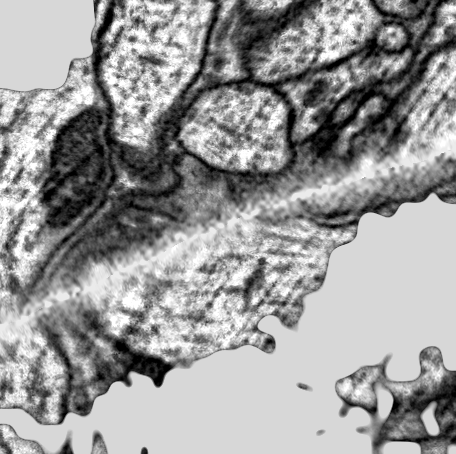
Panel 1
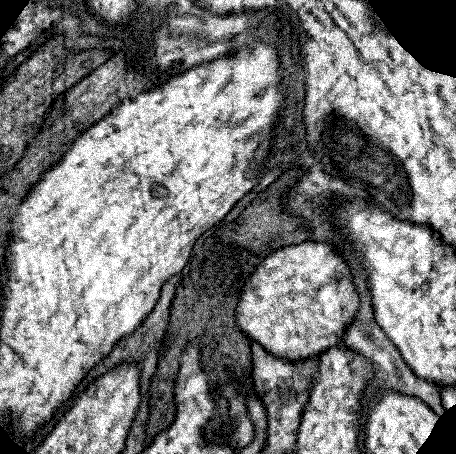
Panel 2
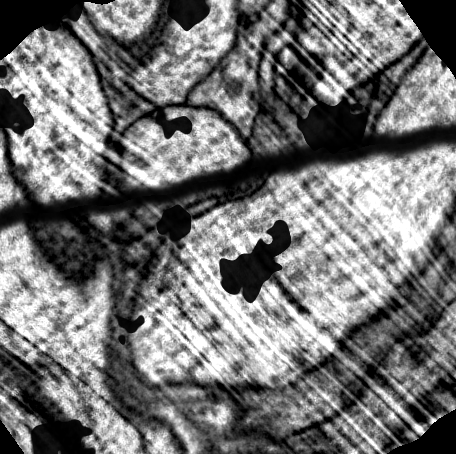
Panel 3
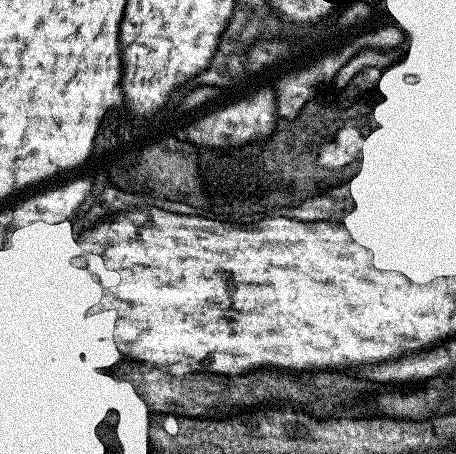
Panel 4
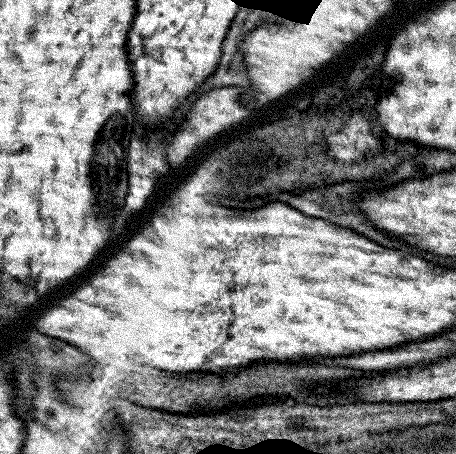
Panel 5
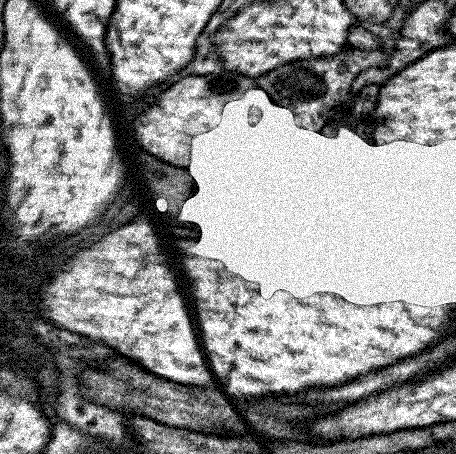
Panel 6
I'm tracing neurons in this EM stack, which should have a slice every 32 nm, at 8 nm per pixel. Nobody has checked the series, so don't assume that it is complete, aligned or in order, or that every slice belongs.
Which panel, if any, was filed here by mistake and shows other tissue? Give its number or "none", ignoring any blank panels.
none

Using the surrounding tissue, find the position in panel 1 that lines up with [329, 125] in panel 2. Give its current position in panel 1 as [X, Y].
[67, 199]

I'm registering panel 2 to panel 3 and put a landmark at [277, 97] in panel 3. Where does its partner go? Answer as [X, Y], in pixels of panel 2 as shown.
[241, 398]

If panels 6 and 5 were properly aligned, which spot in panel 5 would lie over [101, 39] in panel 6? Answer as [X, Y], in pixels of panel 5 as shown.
[124, 46]

